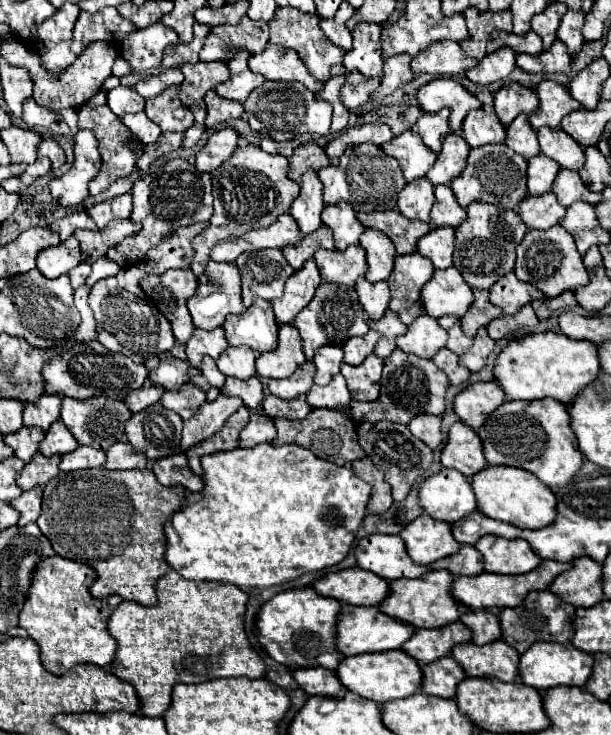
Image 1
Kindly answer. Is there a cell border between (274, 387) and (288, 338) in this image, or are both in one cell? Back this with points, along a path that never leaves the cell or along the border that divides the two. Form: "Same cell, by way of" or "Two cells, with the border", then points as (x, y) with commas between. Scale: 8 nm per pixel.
Two cells, with the border (266, 382), (268, 380), (287, 379), (287, 377), (293, 375), (293, 373), (296, 370), (298, 370), (299, 367), (302, 367), (308, 360)

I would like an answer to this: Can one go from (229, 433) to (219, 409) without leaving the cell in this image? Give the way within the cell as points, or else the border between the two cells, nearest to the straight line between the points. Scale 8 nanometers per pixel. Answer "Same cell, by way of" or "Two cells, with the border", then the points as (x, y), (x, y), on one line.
Two cells, with the border (185, 454), (193, 445), (197, 445), (197, 443), (215, 435), (227, 422), (227, 419), (230, 419), (231, 415), (234, 415), (244, 406)

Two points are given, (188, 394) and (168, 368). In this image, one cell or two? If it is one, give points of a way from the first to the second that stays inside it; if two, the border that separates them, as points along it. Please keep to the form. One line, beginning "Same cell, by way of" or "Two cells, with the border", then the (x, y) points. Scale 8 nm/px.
Two cells, with the border (164, 390), (177, 392), (185, 383), (193, 381)

